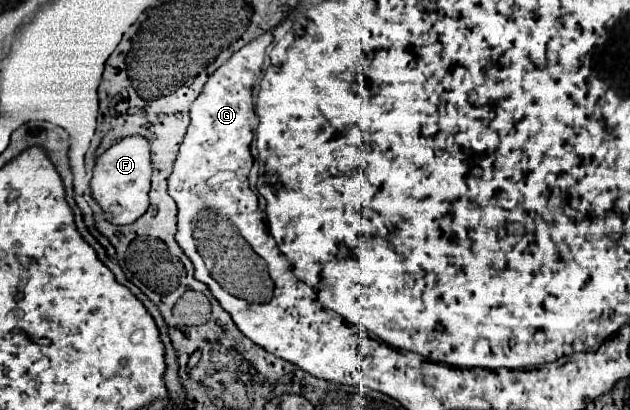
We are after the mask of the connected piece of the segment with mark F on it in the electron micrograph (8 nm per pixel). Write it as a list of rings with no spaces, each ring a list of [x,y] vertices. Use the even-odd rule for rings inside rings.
[[[131,135],[117,141],[97,159],[91,177],[91,197],[101,205],[109,223],[129,225],[147,211],[151,171],[153,169],[151,169],[149,143],[139,135]]]

